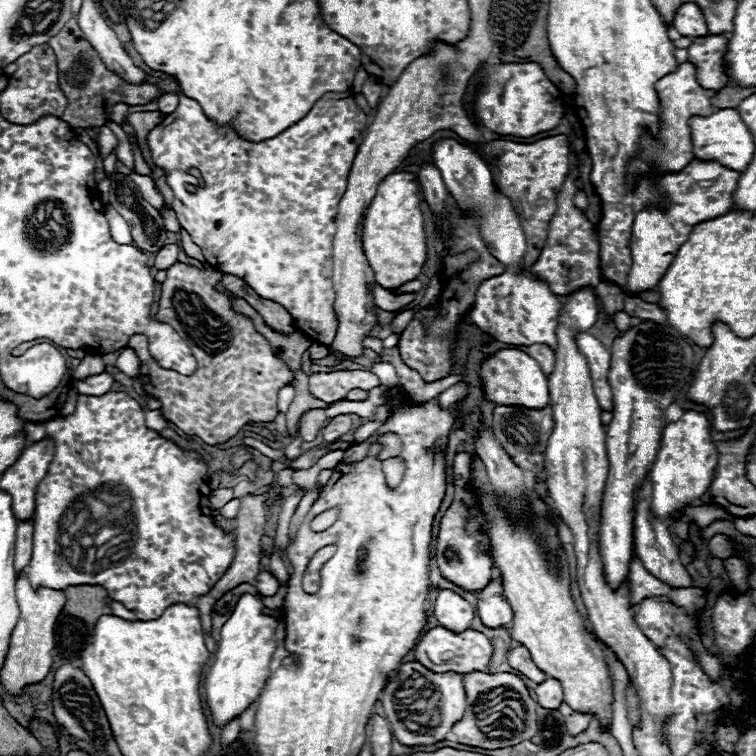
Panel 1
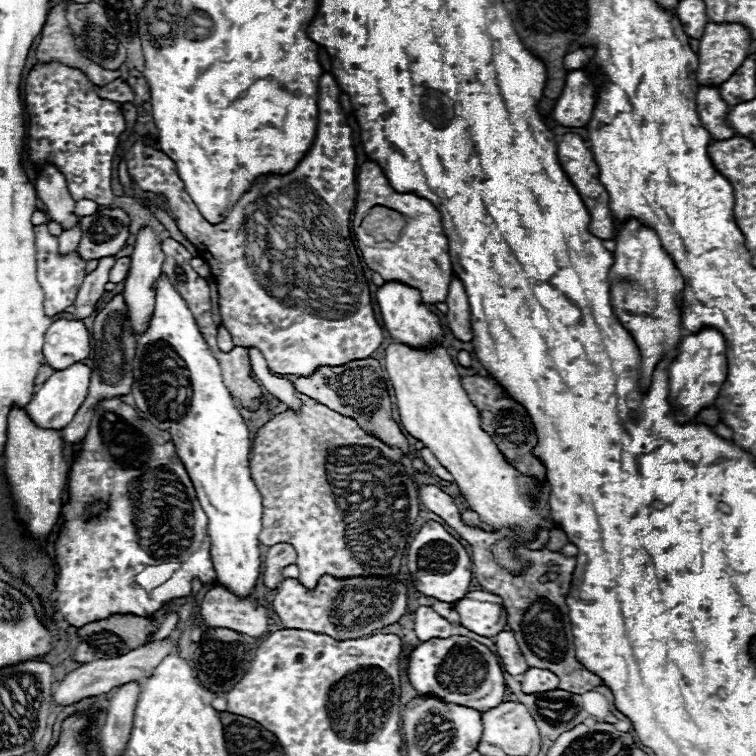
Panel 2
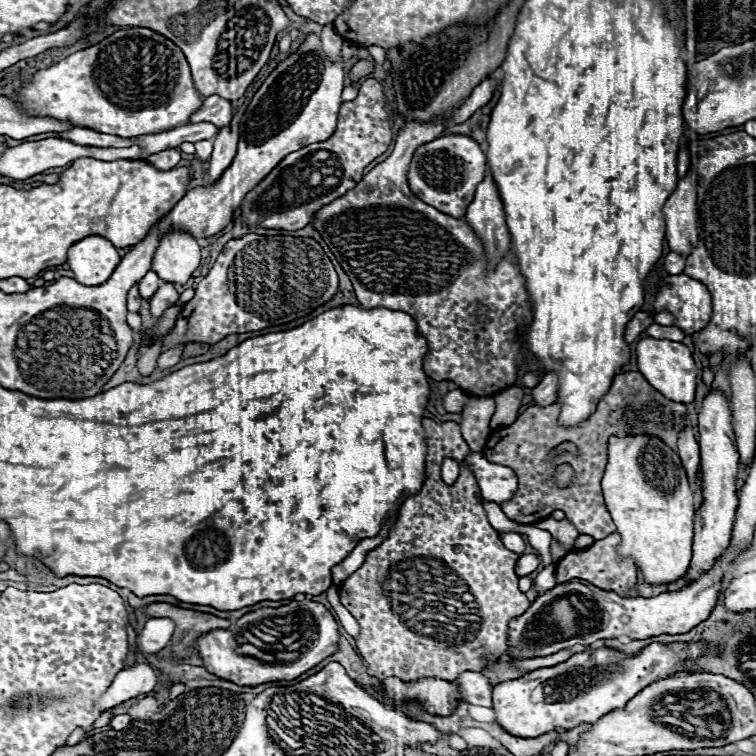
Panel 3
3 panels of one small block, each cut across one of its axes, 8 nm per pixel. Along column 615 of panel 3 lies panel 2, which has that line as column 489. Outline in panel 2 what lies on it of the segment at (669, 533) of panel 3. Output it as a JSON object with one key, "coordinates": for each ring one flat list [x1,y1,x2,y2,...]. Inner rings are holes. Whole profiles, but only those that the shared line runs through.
{"coordinates":[[394,342,386,348,384,366,398,400,404,430,422,440,438,462,454,476,454,484,460,488,468,508,474,508,482,520,492,524,496,530,506,524,522,526,526,532,522,544,532,538,536,526,554,528,548,506,550,488,538,488,532,478,522,476,504,462,494,440,480,428,478,410,462,388,460,374,446,348,436,344,432,348,418,350,408,344]]}

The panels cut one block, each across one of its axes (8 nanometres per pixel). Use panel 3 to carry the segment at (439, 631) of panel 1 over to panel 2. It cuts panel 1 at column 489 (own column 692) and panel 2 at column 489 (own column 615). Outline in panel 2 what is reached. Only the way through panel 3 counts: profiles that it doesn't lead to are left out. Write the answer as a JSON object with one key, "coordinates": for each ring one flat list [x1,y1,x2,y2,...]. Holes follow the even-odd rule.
{"coordinates":[[466,636,434,638,414,648,408,664,410,684,424,696,436,696,446,704,468,706,478,712,486,712,504,702,506,684,498,656,484,644]]}

